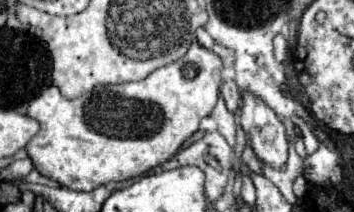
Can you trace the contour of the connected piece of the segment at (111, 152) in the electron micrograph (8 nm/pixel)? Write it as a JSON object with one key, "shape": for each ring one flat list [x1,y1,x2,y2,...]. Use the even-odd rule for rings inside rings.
{"shape":[[193,43,187,55,177,63,161,67,135,83,99,85,93,89,93,93,85,93,77,99,65,99,59,89,51,85,39,97,35,97,25,111,27,117,39,123,39,133,25,147,27,155,41,175,73,191,91,191,111,181,117,183,135,179,169,161,179,151,179,147,197,131,199,121,207,117,217,103,221,71,221,59,199,43]]}

